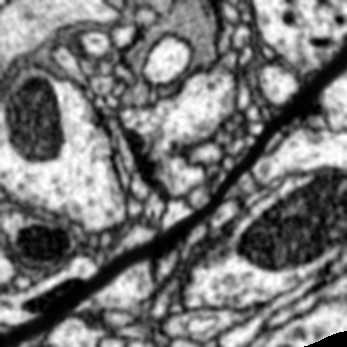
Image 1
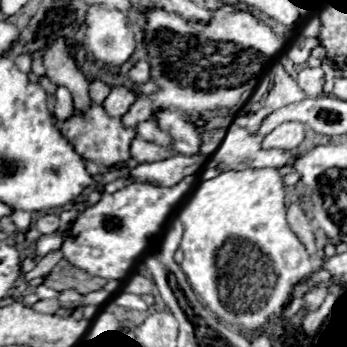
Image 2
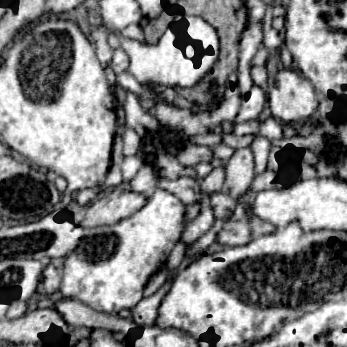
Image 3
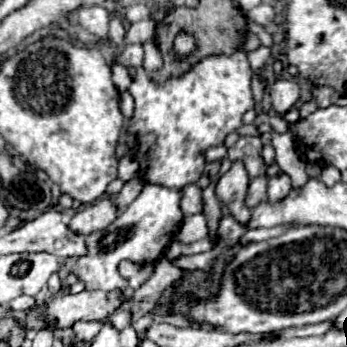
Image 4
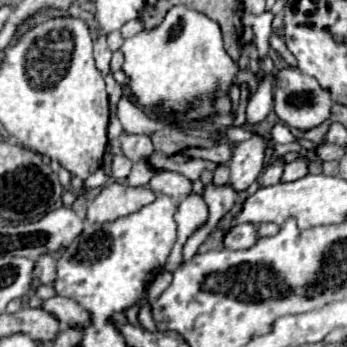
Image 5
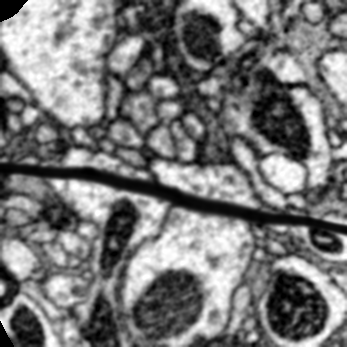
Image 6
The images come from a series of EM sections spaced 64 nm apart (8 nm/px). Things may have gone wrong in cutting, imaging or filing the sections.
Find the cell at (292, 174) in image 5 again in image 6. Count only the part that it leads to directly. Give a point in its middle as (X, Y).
(163, 86)

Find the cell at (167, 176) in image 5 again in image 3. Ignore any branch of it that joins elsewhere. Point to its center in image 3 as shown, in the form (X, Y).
(186, 189)

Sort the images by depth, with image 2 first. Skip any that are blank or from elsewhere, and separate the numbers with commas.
2, 6, 4, 1, 3, 5

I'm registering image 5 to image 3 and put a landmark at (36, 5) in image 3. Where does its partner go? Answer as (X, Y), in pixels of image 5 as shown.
(39, 11)

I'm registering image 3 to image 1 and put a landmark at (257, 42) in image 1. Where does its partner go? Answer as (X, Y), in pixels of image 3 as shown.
(280, 51)

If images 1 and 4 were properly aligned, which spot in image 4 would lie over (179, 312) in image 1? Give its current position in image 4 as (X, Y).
(151, 318)

